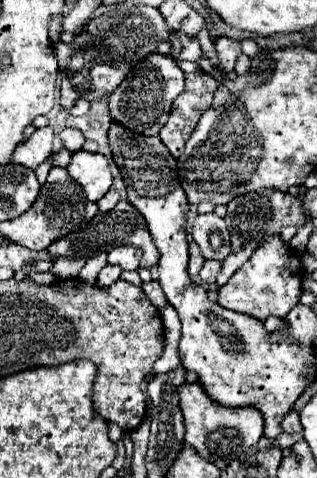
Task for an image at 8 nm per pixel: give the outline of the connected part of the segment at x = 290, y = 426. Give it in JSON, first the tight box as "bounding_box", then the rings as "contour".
{"bounding_box":[281,411,301,433],"contour":[[[289,411],[281,423],[285,433],[293,433],[301,431],[301,423],[299,423],[299,413],[297,411]]]}

